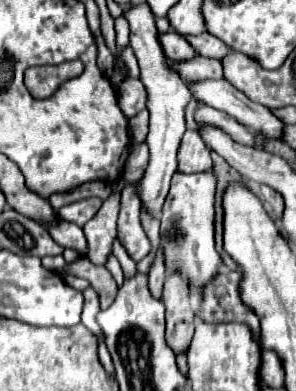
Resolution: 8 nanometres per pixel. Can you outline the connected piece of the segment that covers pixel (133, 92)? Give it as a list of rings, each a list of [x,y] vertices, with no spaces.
[[[128,78],[120,84],[120,88],[118,88],[118,106],[122,108],[122,114],[128,120],[132,116],[136,116],[140,110],[146,108],[146,100],[148,100],[148,92],[146,92],[146,88],[140,80]]]

